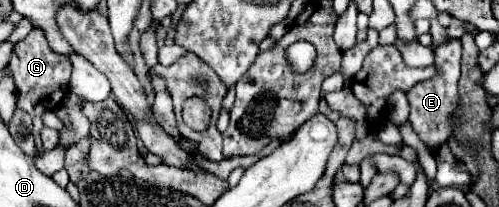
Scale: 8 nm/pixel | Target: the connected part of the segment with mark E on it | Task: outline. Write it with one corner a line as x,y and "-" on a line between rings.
453,39
447,45
437,47
435,51
435,65
439,69
439,73
427,81
417,83
409,93
409,105
411,105
411,115
409,115
409,123
413,127
413,131
419,135
419,139
429,145
431,149
435,149
437,145
445,143
453,131
451,123
449,123
449,115
455,113
457,103
459,103
459,95
457,95
457,81
459,81
459,61
461,61
461,41

